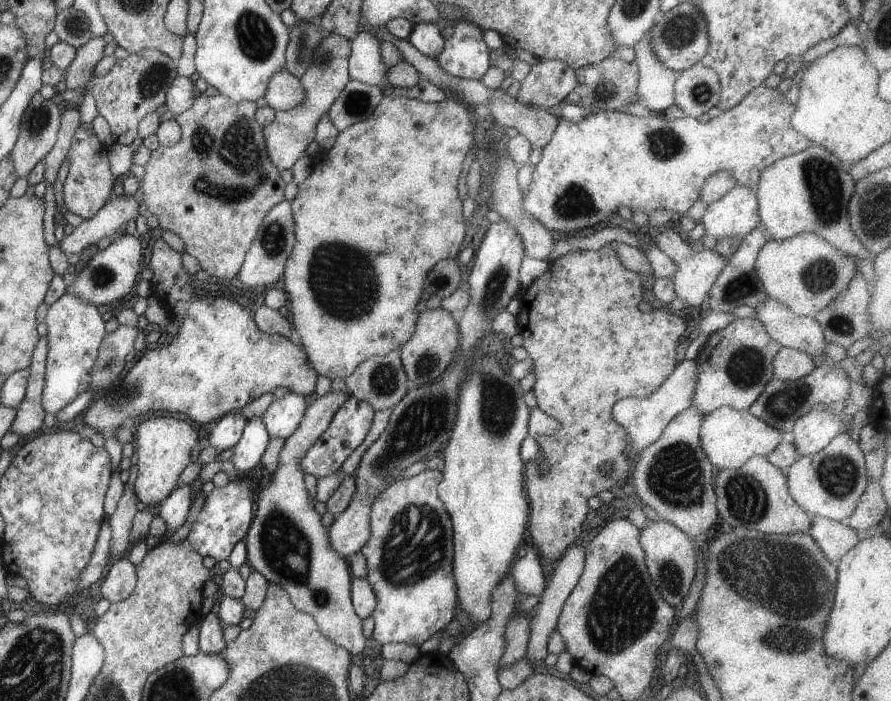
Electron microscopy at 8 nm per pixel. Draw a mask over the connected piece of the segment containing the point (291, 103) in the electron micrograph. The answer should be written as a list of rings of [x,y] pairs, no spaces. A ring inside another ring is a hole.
[[[284,68],[273,73],[262,96],[267,107],[274,111],[286,111],[298,105],[304,99],[304,88],[300,80],[289,74]]]

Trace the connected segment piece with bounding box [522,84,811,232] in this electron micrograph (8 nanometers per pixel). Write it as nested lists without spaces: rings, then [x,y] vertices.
[[[761,84],[752,88],[746,95],[743,95],[743,98],[735,106],[732,106],[726,111],[719,112],[716,117],[711,117],[704,124],[700,124],[695,118],[687,116],[680,119],[668,119],[663,114],[658,114],[657,116],[653,115],[643,118],[621,111],[589,112],[577,122],[569,122],[561,119],[557,123],[549,142],[541,149],[541,159],[533,168],[527,194],[522,196],[523,210],[528,215],[535,217],[548,231],[554,230],[555,232],[578,232],[583,227],[591,228],[595,223],[607,218],[609,214],[616,212],[619,206],[627,206],[633,214],[640,214],[642,216],[647,216],[650,211],[656,208],[673,210],[674,213],[679,212],[683,216],[691,204],[697,200],[705,178],[711,173],[717,171],[730,172],[736,178],[737,185],[754,189],[758,183],[760,172],[767,165],[807,148],[811,143],[791,126],[790,118],[794,110],[795,105],[789,104],[785,96],[777,92],[777,89],[768,88]]]

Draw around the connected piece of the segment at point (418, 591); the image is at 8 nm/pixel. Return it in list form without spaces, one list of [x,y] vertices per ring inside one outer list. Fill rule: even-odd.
[[[423,469],[416,475],[393,481],[372,502],[370,510],[370,535],[359,552],[365,557],[367,574],[377,604],[370,614],[374,620],[372,638],[375,642],[420,644],[441,631],[456,615],[455,581],[452,575],[451,546],[452,524],[436,490],[442,479],[442,471]]]

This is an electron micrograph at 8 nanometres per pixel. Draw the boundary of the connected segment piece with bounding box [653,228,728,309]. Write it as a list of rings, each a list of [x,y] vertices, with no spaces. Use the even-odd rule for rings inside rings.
[[[660,228],[659,232],[653,238],[654,244],[661,252],[674,260],[677,265],[675,274],[670,279],[673,281],[673,288],[676,297],[680,298],[687,304],[687,308],[697,308],[700,302],[708,295],[709,289],[718,274],[723,270],[728,259],[723,255],[717,254],[713,249],[703,248],[695,252],[688,244],[685,237],[673,232],[669,228]]]

